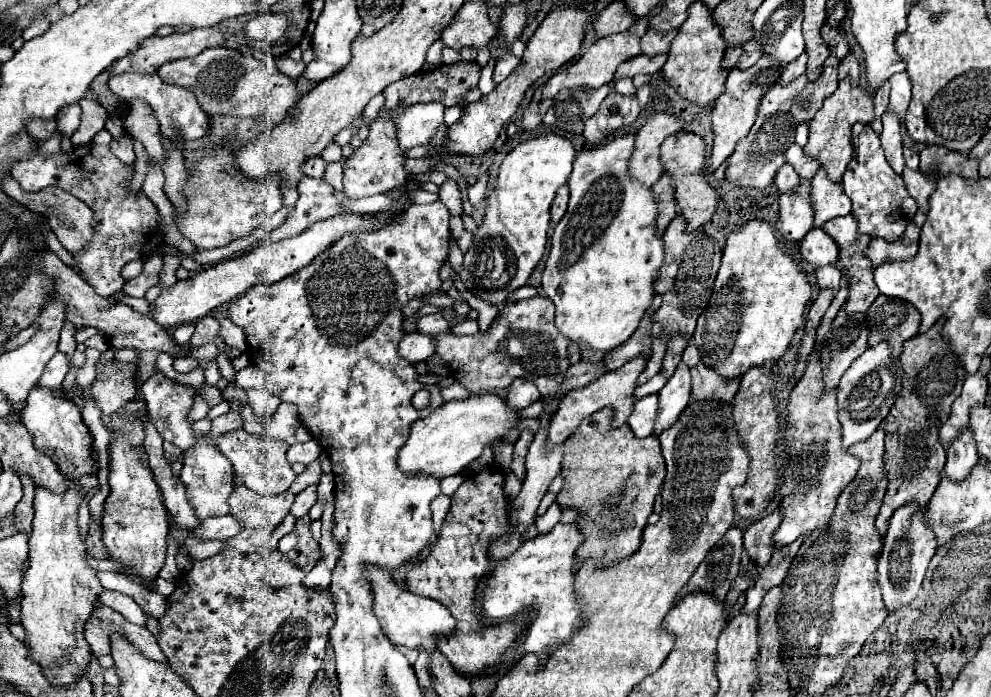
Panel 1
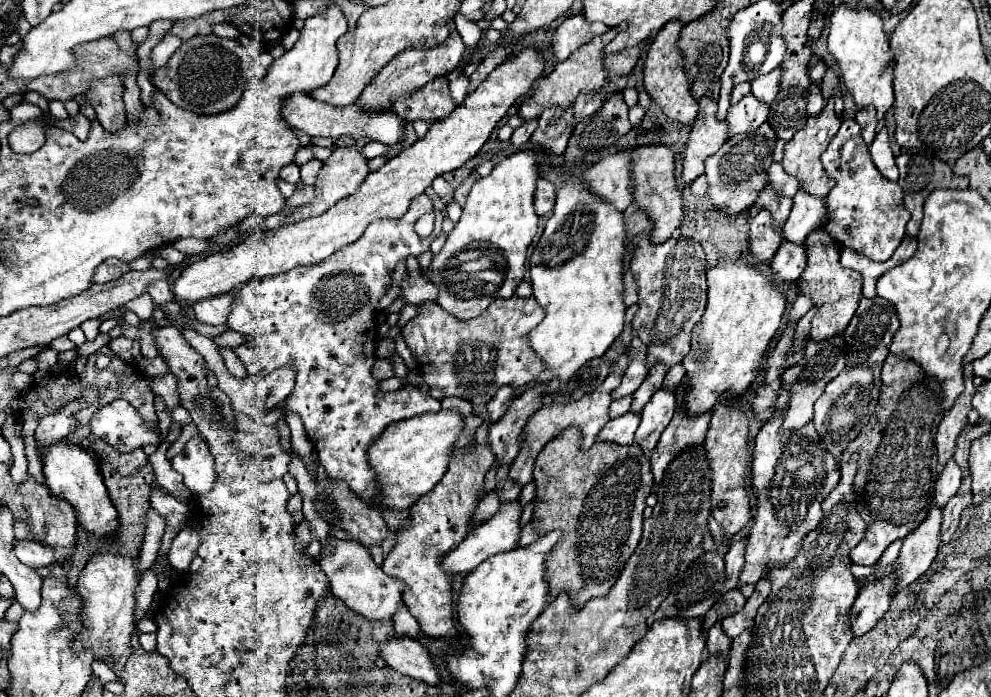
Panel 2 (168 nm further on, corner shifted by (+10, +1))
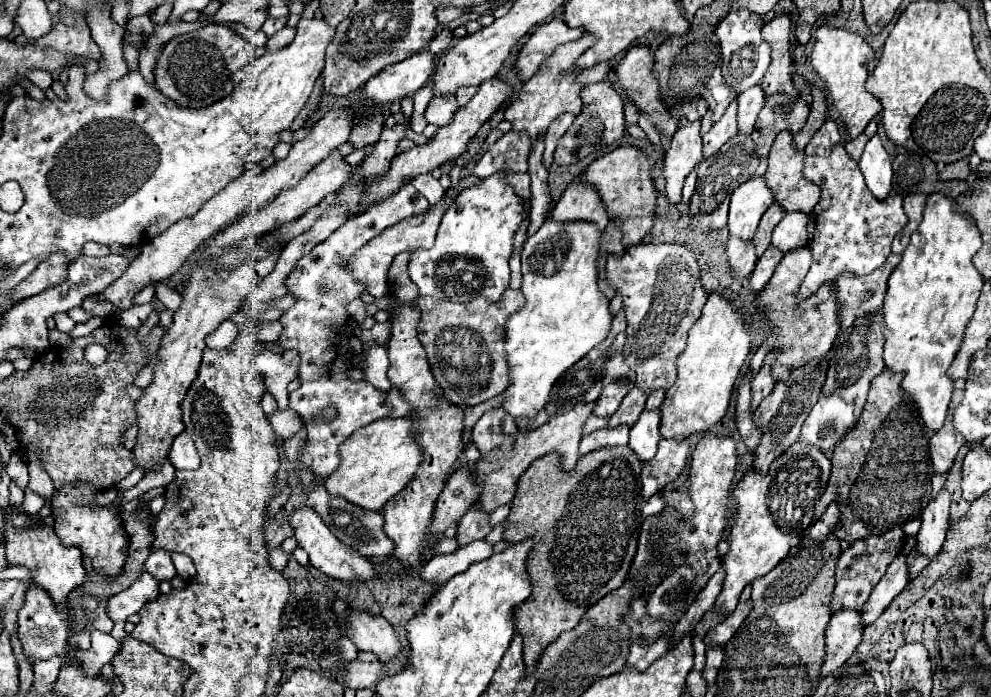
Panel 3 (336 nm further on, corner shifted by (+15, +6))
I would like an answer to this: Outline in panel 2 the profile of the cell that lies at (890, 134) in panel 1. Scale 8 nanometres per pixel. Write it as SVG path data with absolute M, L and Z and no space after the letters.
M886 128L878 132L876 140L872 142L870 146L870 158L874 162L874 166L878 168L878 172L888 178L888 180L898 180L898 168L896 168L896 162L894 162L894 154L890 150L890 144L888 144L888 132Z

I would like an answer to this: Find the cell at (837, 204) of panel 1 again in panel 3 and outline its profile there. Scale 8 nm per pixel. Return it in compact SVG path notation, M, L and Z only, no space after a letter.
M789 211L773 231L771 243L783 253L803 247L807 243L807 213Z

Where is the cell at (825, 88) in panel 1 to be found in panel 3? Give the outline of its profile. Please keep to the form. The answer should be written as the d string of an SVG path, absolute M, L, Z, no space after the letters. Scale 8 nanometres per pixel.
M779 93L779 97L775 97L775 95L769 97L765 101L765 105L763 105L763 109L761 109L761 113L759 113L757 121L755 121L755 129L753 129L753 141L757 145L757 155L765 157L769 153L769 149L771 149L771 145L773 145L773 141L775 141L775 137L777 137L779 131L797 133L805 125L807 117L809 117L809 103L803 97L793 99L787 93L785 95Z

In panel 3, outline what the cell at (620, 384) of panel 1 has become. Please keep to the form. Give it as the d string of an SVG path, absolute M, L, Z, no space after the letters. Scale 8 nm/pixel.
M575 403L571 409L561 409L557 411L545 425L535 427L535 429L525 429L519 431L515 435L515 443L511 451L503 451L503 449L495 449L489 451L487 455L483 455L483 459L479 461L479 465L475 467L477 471L477 479L481 479L483 489L479 495L479 503L485 511L495 511L499 505L503 503L511 503L517 491L517 479L519 475L541 455L547 453L561 453L565 467L571 471L579 459L579 441L583 437L583 427L587 417L593 413L595 403Z

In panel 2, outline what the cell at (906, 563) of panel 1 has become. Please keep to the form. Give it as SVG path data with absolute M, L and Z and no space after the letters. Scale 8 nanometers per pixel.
M894 572L886 578L880 578L878 582L870 582L866 588L860 590L852 612L850 612L850 630L854 638L864 636L870 632L876 622L886 614L892 598L894 598Z

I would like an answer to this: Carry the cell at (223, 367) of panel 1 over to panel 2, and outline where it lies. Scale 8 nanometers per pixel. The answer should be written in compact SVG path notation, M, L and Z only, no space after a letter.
M230 330L230 332L224 332L222 336L216 336L214 342L216 342L218 346L230 346L230 348L236 348L238 342L242 342L242 338L240 338L240 334L234 334L234 330Z

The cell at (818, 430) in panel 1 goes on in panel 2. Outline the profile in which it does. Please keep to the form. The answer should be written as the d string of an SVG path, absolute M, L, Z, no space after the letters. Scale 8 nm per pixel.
M774 414L774 418L762 426L762 430L756 436L756 446L754 446L754 460L752 460L752 490L756 494L756 516L754 524L750 528L748 540L746 540L746 564L740 572L740 586L744 584L756 584L768 570L772 568L782 568L788 564L798 548L802 546L802 538L812 532L820 520L822 520L822 502L824 498L834 490L834 486L840 480L840 466L836 458L826 450L826 444L818 438L814 424L806 424L800 430L780 434L784 414Z

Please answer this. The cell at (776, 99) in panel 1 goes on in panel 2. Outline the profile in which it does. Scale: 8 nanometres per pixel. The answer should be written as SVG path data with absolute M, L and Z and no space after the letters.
M748 94L738 104L728 108L728 116L726 116L728 138L742 134L742 132L756 130L766 120L768 120L768 106L758 102L752 94Z

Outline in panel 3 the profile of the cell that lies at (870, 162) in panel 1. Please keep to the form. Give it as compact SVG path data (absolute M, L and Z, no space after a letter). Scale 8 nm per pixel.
M833 119L825 121L807 143L803 175L821 187L821 199L809 213L807 231L813 263L801 283L799 301L813 295L821 283L833 281L845 271L853 275L867 275L883 265L891 253L893 237L907 225L907 215L901 207L903 197L893 191L885 199L877 199L867 189L865 177L857 161L845 151L841 129Z

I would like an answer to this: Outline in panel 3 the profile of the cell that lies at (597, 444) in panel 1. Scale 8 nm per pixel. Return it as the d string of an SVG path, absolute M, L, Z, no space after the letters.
M603 447L583 455L573 471L563 469L559 453L547 453L545 457L533 461L519 477L503 539L507 545L513 545L533 537L533 549L527 557L527 573L533 583L533 593L523 605L517 607L515 617L517 633L523 635L523 659L527 661L529 671L533 671L541 649L555 641L563 631L573 629L589 605L621 587L635 555L639 527L643 521L641 505L645 497L641 491L641 467L643 463L631 447Z

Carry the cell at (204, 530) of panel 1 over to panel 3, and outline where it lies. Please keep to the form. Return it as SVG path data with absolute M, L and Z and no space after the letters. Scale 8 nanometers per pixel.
M151 549L151 555L145 561L145 569L151 575L155 575L159 581L165 581L165 579L171 581L177 575L171 561L171 553L165 549Z

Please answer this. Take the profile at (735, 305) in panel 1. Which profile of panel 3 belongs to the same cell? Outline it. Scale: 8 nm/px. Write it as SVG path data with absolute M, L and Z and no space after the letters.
M721 291L709 293L701 319L691 327L687 347L677 359L677 381L671 385L671 389L667 389L667 397L661 405L661 437L683 439L689 437L691 433L709 431L725 415L733 395L735 381L751 351L751 335L753 335L751 321L745 321L745 317L735 309L735 305Z

